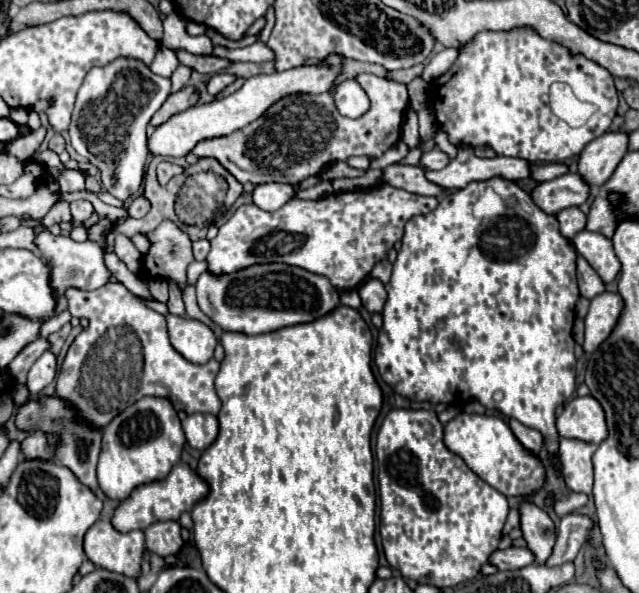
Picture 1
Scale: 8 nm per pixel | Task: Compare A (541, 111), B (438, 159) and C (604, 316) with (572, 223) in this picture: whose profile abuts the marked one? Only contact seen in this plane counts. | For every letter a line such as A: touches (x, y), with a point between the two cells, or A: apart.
A: apart
B: apart
C: apart

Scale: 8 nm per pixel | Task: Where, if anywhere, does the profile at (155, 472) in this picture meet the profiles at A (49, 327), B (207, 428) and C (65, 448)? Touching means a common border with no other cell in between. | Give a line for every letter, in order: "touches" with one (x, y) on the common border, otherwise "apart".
A: apart
B: touches (184, 433)
C: touches (98, 459)

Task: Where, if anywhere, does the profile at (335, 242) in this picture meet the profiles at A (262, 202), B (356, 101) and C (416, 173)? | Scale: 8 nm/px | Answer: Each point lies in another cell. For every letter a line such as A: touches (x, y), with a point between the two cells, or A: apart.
A: touches (274, 209)
B: apart
C: touches (411, 191)

